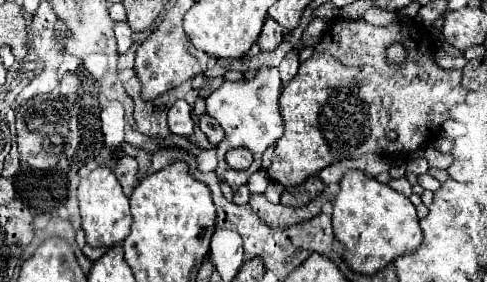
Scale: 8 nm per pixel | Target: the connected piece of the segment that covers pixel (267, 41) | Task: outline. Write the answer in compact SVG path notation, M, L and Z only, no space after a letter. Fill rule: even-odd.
M266 19L264 27L262 27L262 33L260 33L260 39L258 39L258 45L262 51L272 51L274 47L280 45L284 33L282 33L282 27L274 21L274 19Z

